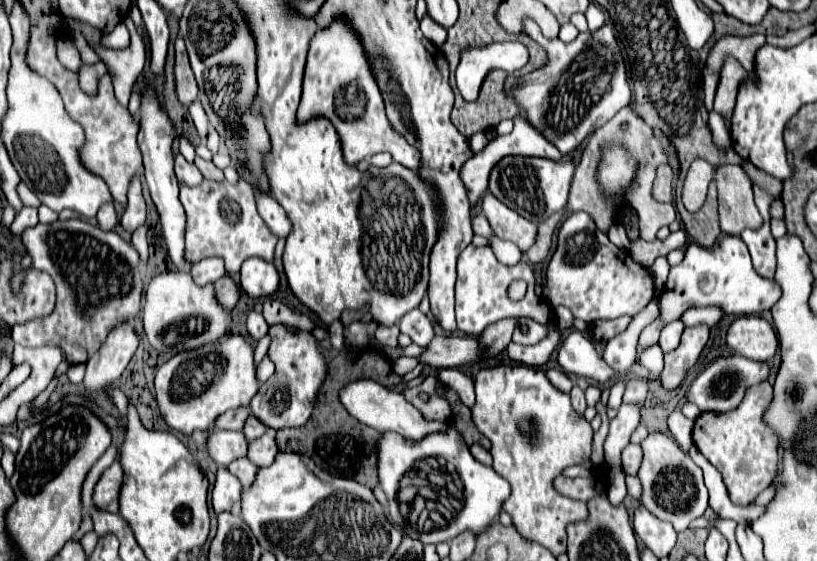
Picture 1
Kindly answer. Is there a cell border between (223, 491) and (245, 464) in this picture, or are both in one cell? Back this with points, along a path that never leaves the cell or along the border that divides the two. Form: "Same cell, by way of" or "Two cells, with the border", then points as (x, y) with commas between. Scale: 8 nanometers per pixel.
Two cells, with the border (227, 467), (240, 480), (241, 486), (243, 486), (244, 491)

